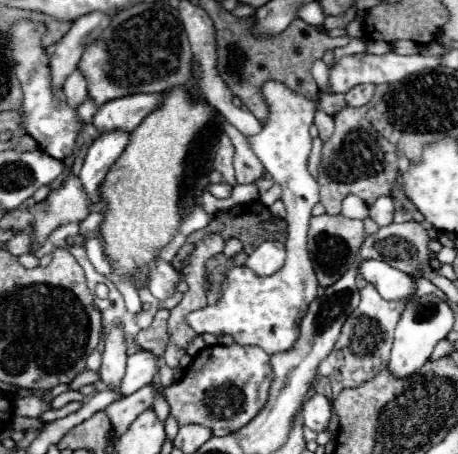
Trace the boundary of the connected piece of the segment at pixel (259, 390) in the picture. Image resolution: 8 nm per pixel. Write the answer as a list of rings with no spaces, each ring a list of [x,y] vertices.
[[[207,346],[203,348],[185,370],[183,378],[165,388],[165,398],[171,416],[179,426],[199,424],[213,432],[213,436],[227,436],[245,426],[267,402],[271,382],[269,354],[257,346]]]

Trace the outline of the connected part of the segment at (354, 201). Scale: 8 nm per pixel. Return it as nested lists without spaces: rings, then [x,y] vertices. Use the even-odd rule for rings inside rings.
[[[347,196],[345,200],[343,200],[343,210],[341,210],[341,214],[343,216],[347,216],[347,218],[367,218],[369,214],[367,214],[367,204],[361,200],[361,198],[357,198],[357,196]]]

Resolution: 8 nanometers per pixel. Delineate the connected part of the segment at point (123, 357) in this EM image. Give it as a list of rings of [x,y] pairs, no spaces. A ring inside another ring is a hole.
[[[113,328],[111,332],[105,334],[105,350],[103,350],[103,364],[101,364],[101,380],[107,384],[109,390],[117,388],[123,380],[125,374],[125,362],[127,362],[127,352],[125,352],[125,340],[123,340],[123,330]]]

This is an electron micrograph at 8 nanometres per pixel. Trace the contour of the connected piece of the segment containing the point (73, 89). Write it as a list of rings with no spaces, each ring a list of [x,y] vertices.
[[[75,70],[71,78],[67,78],[67,82],[63,84],[63,94],[71,108],[79,108],[87,98],[87,82],[83,82],[83,74],[79,74],[79,70]]]

